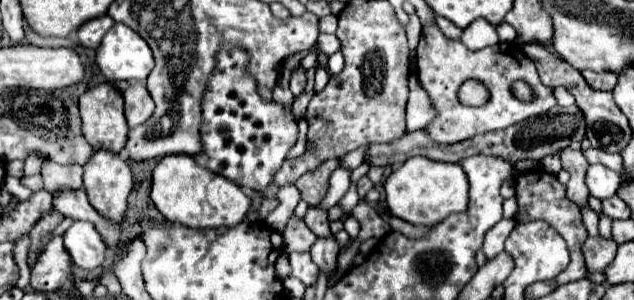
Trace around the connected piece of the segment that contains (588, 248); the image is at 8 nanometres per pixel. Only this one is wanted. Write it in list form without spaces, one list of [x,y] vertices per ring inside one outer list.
[[[588,237],[584,247],[582,247],[588,273],[604,271],[612,263],[612,259],[616,255],[616,249],[618,249],[618,245],[612,239],[604,239],[604,237],[594,239],[594,237]]]

